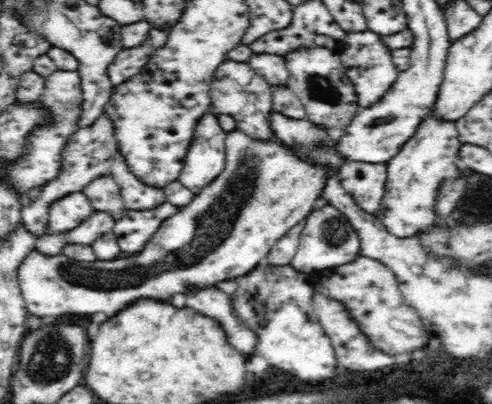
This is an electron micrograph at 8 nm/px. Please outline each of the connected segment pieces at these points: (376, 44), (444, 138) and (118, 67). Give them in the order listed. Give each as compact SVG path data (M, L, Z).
M370 29L345 33L345 37L336 51L341 57L346 77L354 86L358 105L362 107L370 108L376 104L398 79L399 71L394 64L390 47L384 44L382 36Z
M428 114L419 124L417 132L411 137L406 144L393 156L387 165L387 178L385 193L382 202L375 215L380 222L388 229L388 232L400 238L420 236L428 227L435 224L436 218L435 205L437 204L436 196L438 196L438 188L440 184L448 182L448 180L456 180L460 170L463 168L459 163L459 135L454 121L444 121L436 119Z
M152 26L143 43L120 51L108 65L108 78L110 78L112 85L116 88L137 74L144 72L144 68L153 54L166 44L169 31L169 28L164 31L164 29Z

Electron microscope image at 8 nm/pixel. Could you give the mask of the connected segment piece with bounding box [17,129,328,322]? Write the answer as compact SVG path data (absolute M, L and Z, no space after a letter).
M236 129L227 133L227 136L225 137L225 151L226 158L222 172L220 172L210 184L201 188L200 192L197 195L194 195L190 204L180 207L179 212L174 214L172 218L164 220L162 226L158 228L158 232L152 236L152 240L149 240L143 250L136 253L136 256L122 255L116 260L82 262L62 254L46 256L36 251L36 249L31 250L31 253L19 264L17 270L18 284L29 314L34 314L34 316L39 316L41 319L50 320L51 322L55 322L56 318L64 314L84 315L104 312L106 316L114 316L116 312L120 312L120 310L126 308L128 304L136 302L136 298L156 298L156 300L166 300L166 298L170 298L170 296L174 296L174 294L180 294L180 292L186 292L186 290L188 290L188 292L194 291L192 288L216 288L214 284L246 275L247 272L250 272L254 267L261 264L261 260L271 251L271 248L275 246L276 241L281 236L284 236L284 234L286 234L295 224L304 221L305 217L313 212L314 203L322 196L322 190L324 190L324 186L326 186L328 171L326 171L324 165L316 165L316 161L308 163L306 159L298 157L298 155L294 153L294 149L284 145L284 143L277 140L270 140L268 142L265 142L264 140L252 140L252 137L248 138L248 134Z

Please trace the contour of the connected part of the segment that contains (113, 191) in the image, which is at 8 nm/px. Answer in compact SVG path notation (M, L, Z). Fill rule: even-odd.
M111 175L95 178L87 187L83 188L82 192L88 197L90 205L95 210L116 214L114 220L121 219L124 214L128 213L120 194L120 187Z

